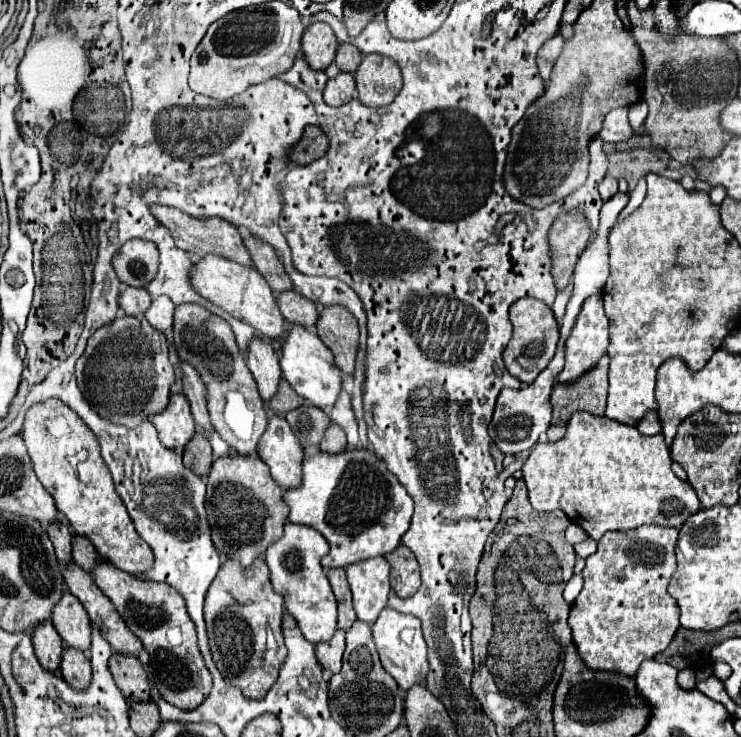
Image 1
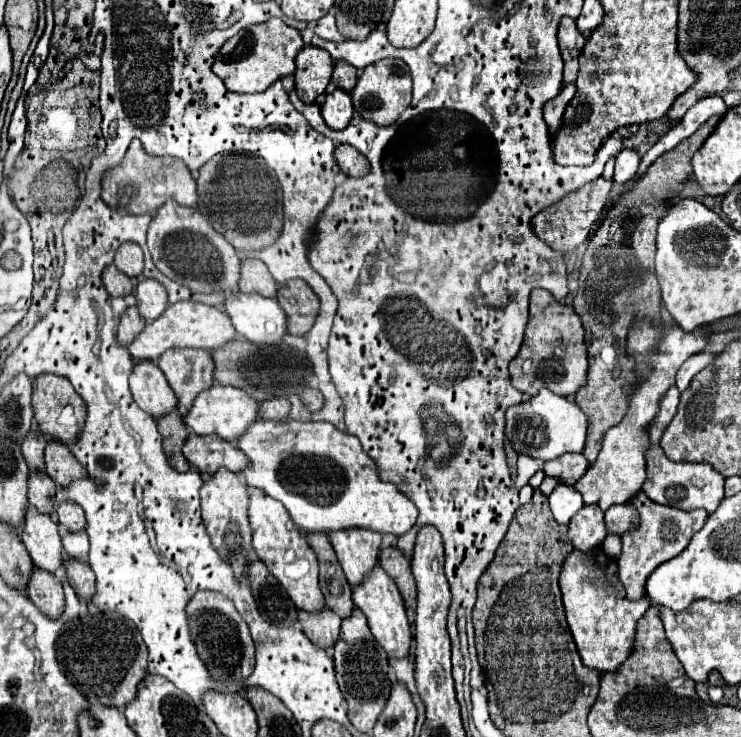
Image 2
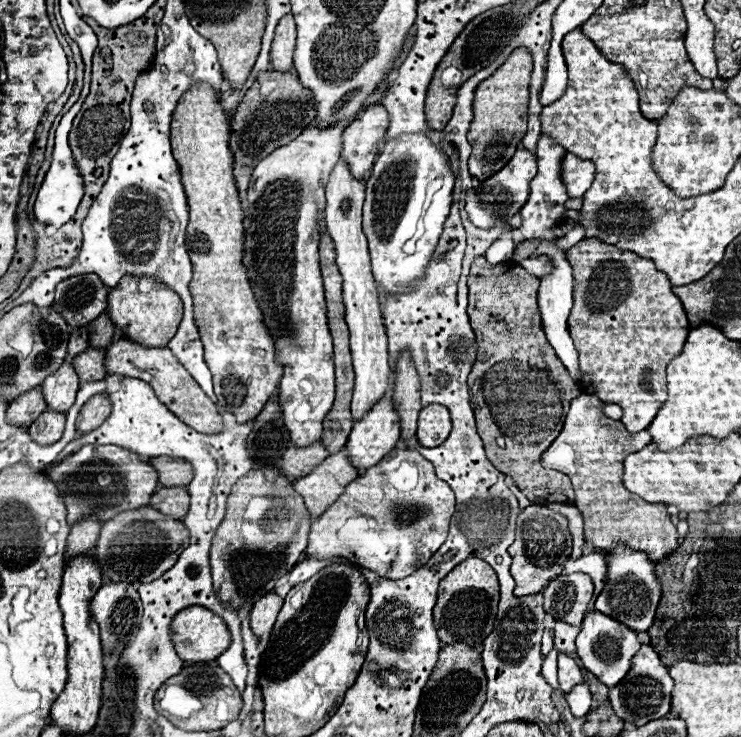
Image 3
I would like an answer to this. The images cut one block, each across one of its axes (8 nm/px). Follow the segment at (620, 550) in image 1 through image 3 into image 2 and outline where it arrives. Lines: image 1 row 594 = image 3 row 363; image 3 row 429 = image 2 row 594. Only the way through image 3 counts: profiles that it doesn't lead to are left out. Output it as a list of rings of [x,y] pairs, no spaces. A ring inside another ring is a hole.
[[[638,492],[628,500],[628,506],[638,512],[638,526],[622,534],[622,554],[618,562],[618,578],[626,588],[628,600],[640,600],[646,594],[648,576],[664,562],[678,556],[690,542],[690,538],[704,526],[708,512],[706,510],[676,510],[670,506],[662,506],[652,502],[646,494]]]

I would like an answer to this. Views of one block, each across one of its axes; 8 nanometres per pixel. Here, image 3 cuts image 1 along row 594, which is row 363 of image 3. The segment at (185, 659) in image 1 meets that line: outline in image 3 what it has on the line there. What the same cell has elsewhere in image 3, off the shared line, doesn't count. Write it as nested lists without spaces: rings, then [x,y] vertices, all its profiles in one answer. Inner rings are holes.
[[[120,338],[118,342],[112,342],[106,348],[106,370],[108,370],[108,374],[120,374],[120,376],[144,380],[154,390],[158,400],[162,404],[166,404],[166,408],[170,412],[174,412],[190,428],[194,428],[202,434],[220,434],[222,432],[224,422],[222,422],[222,414],[216,410],[216,404],[194,382],[194,378],[176,360],[176,356],[172,354],[170,348],[166,348],[166,346],[150,348],[150,346],[132,342],[128,338]]]

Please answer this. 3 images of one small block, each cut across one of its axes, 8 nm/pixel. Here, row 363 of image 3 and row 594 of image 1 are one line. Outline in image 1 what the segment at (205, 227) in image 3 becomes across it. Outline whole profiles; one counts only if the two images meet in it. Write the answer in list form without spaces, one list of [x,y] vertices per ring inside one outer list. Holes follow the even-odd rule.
[[[262,558],[254,560],[252,576],[246,568],[240,568],[236,560],[228,560],[208,588],[204,602],[204,620],[212,658],[218,670],[222,672],[224,680],[234,688],[240,688],[246,698],[264,698],[264,694],[268,694],[268,690],[280,674],[280,666],[284,662],[282,658],[286,654],[280,630],[282,612],[284,600],[272,590],[268,566]],[[266,624],[270,624],[278,640],[278,652],[266,652]]]

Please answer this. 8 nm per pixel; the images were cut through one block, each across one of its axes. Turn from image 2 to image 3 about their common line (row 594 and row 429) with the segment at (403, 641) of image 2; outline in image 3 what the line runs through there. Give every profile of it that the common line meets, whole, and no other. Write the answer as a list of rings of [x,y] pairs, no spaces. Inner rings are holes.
[[[392,396],[380,398],[364,418],[360,418],[346,442],[350,462],[358,470],[376,466],[400,440],[400,416],[394,408]]]

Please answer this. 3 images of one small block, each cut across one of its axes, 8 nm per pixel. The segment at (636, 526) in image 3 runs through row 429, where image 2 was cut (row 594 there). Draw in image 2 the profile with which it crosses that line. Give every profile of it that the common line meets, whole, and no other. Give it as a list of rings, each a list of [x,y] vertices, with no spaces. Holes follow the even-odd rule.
[[[602,548],[580,552],[574,550],[562,566],[560,574],[562,602],[566,608],[566,620],[574,636],[582,662],[600,672],[612,672],[632,650],[636,622],[648,610],[648,598],[630,602],[624,594],[624,586],[616,574],[616,560],[608,560]]]

